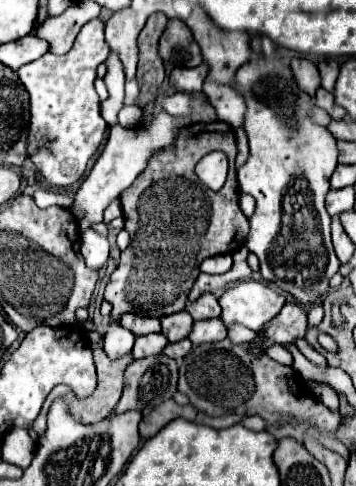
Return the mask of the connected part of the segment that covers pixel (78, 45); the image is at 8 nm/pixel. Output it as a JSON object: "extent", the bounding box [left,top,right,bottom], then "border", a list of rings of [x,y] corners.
{"extent":[17,20,109,188],"border":[[[99,20],[87,22],[65,56],[47,52],[37,62],[29,62],[17,70],[19,80],[31,96],[29,158],[51,186],[67,188],[81,180],[87,162],[99,148],[107,128],[107,122],[101,116],[99,96],[93,86],[97,66],[109,56],[103,28],[105,26]]]}

